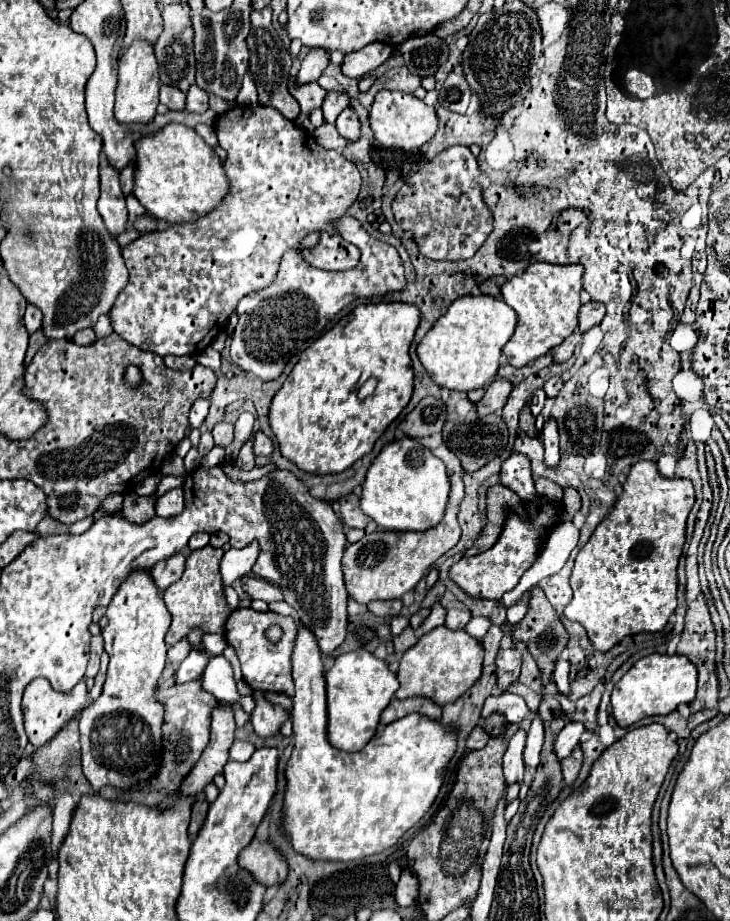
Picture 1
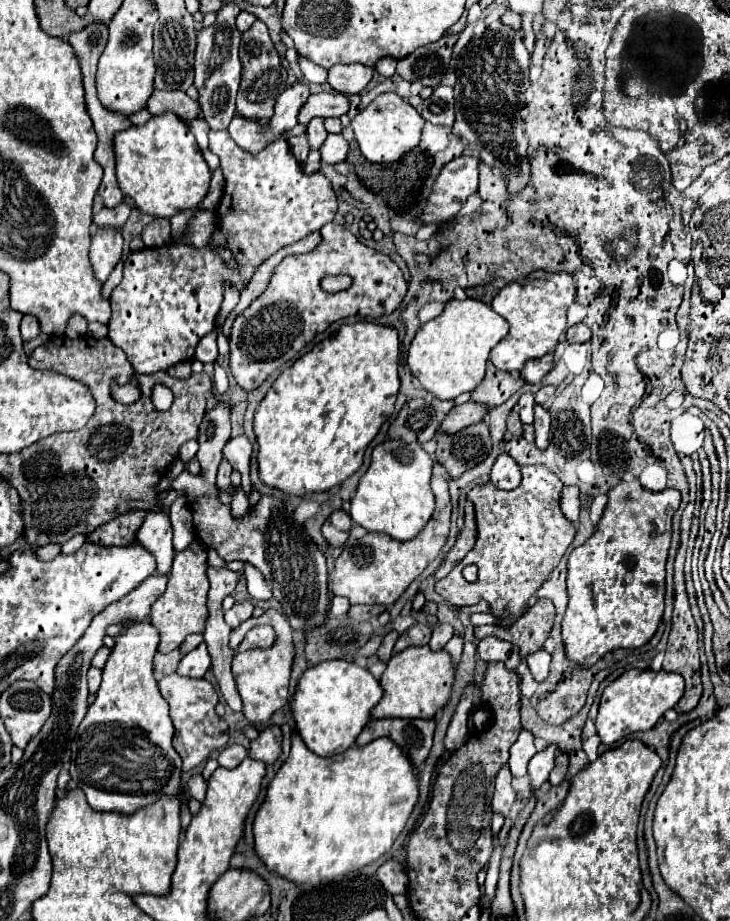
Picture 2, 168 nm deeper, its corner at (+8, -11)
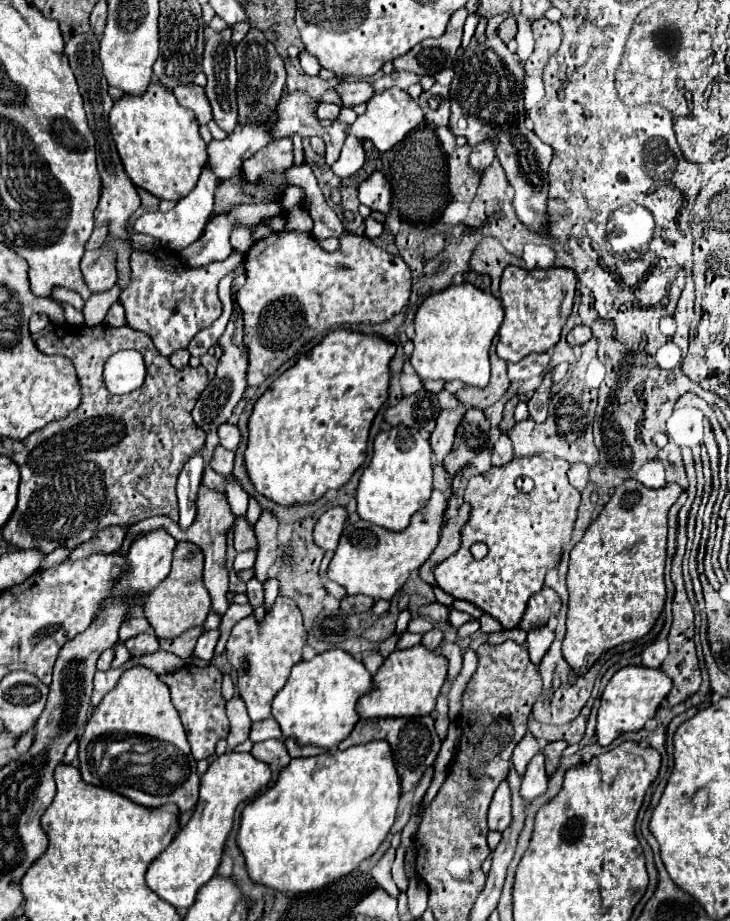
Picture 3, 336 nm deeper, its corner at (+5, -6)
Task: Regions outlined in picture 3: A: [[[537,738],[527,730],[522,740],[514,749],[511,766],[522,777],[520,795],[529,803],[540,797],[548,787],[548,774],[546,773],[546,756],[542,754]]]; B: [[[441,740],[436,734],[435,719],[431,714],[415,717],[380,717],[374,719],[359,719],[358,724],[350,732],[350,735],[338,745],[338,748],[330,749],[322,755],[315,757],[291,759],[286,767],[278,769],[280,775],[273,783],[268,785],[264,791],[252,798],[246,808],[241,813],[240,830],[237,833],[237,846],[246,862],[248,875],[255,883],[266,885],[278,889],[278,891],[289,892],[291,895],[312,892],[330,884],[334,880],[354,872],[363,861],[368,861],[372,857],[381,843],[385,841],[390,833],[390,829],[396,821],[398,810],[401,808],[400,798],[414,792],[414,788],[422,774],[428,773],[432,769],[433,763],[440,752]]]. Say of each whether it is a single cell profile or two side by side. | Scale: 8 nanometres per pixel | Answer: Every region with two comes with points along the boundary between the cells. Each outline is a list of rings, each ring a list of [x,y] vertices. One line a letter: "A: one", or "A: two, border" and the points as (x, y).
A: two, border (540, 752), (527, 763), (522, 777)
B: two, border (336, 748), (344, 749), (375, 739), (385, 740), (391, 749), (401, 792), (404, 795)

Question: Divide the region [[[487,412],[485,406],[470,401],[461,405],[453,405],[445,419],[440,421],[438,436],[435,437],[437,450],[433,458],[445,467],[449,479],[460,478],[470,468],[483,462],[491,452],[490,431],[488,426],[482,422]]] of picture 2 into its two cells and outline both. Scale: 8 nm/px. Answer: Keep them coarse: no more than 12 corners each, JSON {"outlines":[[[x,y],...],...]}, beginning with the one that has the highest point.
{"outlines":[[[453,405],[440,421],[438,435],[452,435],[482,422],[485,406]],[[477,422],[435,437],[433,458],[449,479],[460,478],[491,452],[489,432]]]}

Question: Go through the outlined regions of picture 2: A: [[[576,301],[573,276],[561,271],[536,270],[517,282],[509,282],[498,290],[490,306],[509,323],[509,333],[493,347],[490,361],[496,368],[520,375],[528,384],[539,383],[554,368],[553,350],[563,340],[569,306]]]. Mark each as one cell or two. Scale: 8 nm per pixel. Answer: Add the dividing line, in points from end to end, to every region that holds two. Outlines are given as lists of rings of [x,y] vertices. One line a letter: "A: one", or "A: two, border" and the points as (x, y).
A: two, border (551, 351), (549, 350), (538, 358), (529, 359), (520, 369), (519, 373)

